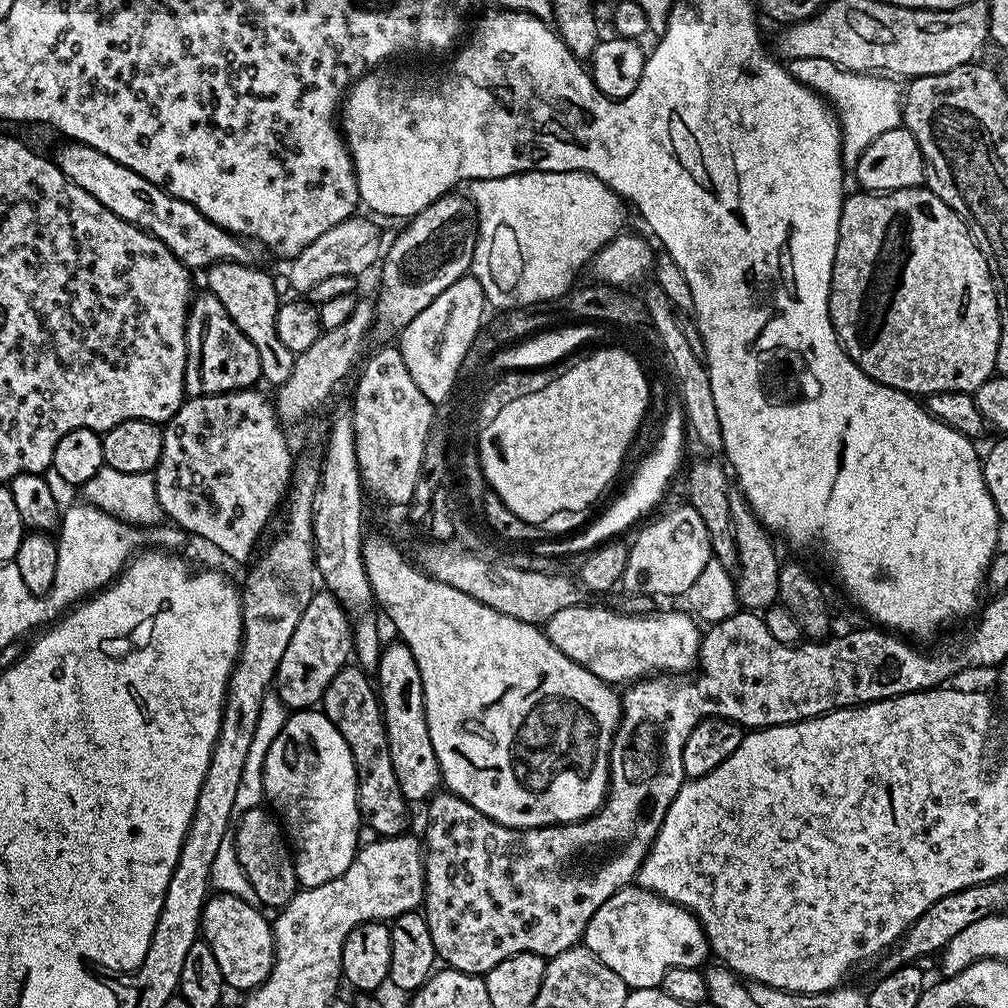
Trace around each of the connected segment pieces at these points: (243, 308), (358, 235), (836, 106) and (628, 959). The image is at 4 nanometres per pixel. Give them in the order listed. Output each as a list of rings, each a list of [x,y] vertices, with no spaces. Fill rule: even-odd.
[[[240,263],[212,264],[206,271],[207,291],[218,298],[227,316],[258,352],[258,366],[260,375],[266,381],[269,380],[272,386],[279,386],[290,378],[290,370],[294,370],[296,361],[295,353],[288,350],[277,336],[276,318],[277,310],[280,305],[280,297],[276,292],[276,286],[271,276],[262,271],[261,267]]]
[[[353,214],[343,220],[338,226],[326,230],[319,238],[314,238],[306,250],[291,257],[288,264],[288,284],[293,288],[293,293],[307,294],[311,288],[318,286],[318,282],[325,278],[331,278],[338,274],[359,277],[372,263],[379,261],[382,256],[382,244],[380,248],[380,232],[372,228],[368,220],[363,220],[360,214]]]
[[[824,58],[794,59],[789,61],[788,69],[796,80],[830,101],[842,129],[842,159],[845,165],[855,166],[858,158],[862,158],[862,150],[866,150],[878,134],[901,127],[902,88],[896,85],[899,83],[895,79],[884,74],[847,72]]]
[[[629,886],[619,888],[590,918],[590,922],[584,931],[583,947],[589,948],[598,959],[622,982],[628,984],[629,989],[634,988],[654,988],[660,985],[666,970],[671,968],[700,968],[705,963],[704,959],[709,959],[710,949],[708,939],[704,933],[704,927],[700,925],[700,919],[689,912],[680,904],[675,904],[669,900],[663,900],[658,894],[639,886]]]

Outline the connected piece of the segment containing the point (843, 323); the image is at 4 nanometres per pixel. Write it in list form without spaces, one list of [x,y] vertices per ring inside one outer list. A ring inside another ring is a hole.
[[[926,186],[918,188],[903,188],[893,192],[856,193],[845,199],[840,211],[838,226],[838,242],[836,257],[832,267],[832,281],[828,295],[828,313],[836,331],[836,337],[848,352],[848,357],[856,363],[863,372],[879,384],[890,386],[894,390],[910,392],[917,398],[927,398],[935,392],[971,392],[981,388],[989,376],[996,372],[996,355],[1000,345],[1000,298],[998,284],[994,279],[994,269],[983,250],[976,245],[968,227],[953,208],[946,206],[942,198],[935,196]]]

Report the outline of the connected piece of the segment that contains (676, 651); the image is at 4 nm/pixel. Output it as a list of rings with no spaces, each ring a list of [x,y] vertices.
[[[581,602],[566,610],[558,610],[558,614],[554,614],[547,622],[546,635],[551,644],[558,646],[558,650],[566,654],[566,658],[578,662],[578,666],[590,670],[590,674],[594,674],[605,684],[627,685],[653,674],[688,674],[697,667],[702,628],[685,612],[653,610],[647,614],[629,614],[623,610],[615,612],[612,608],[591,608],[587,602]]]

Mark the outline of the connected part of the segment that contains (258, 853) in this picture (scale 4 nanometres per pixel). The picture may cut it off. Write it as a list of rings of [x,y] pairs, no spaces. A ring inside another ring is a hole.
[[[264,806],[246,810],[235,821],[234,839],[238,862],[250,882],[250,886],[254,888],[256,900],[265,909],[279,910],[283,908],[298,890],[298,885],[294,853],[279,819]]]

